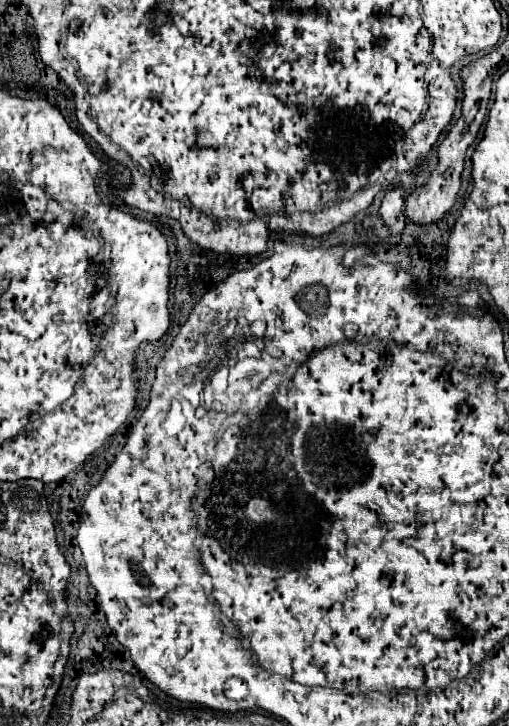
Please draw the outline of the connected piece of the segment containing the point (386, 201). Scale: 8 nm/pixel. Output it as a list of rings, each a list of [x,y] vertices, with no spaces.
[[[394,187],[390,189],[384,199],[382,199],[382,207],[380,207],[380,215],[386,223],[388,229],[392,229],[394,235],[402,233],[404,225],[406,225],[406,215],[404,215],[404,197],[402,197],[404,189],[402,187]]]

